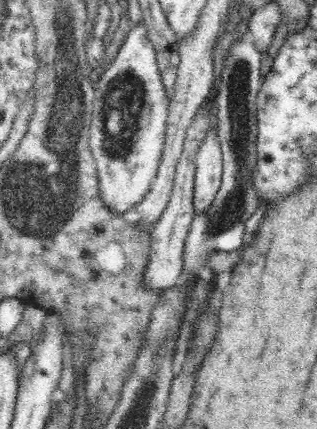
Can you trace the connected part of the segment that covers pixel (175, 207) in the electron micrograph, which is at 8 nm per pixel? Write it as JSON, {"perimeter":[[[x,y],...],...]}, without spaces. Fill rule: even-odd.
{"perimeter":[[[204,101],[198,108],[188,128],[183,145],[183,152],[181,153],[179,162],[176,164],[171,197],[166,209],[162,212],[162,215],[160,215],[160,219],[156,221],[155,226],[150,231],[150,257],[148,257],[148,265],[146,265],[146,269],[144,269],[144,275],[142,275],[142,286],[144,286],[144,288],[164,290],[166,287],[172,287],[172,285],[176,285],[176,281],[179,281],[182,273],[182,251],[192,219],[195,216],[195,207],[193,204],[193,187],[196,173],[195,159],[200,143],[204,141],[204,137],[206,137],[206,133],[208,133],[210,129],[210,111],[208,106],[206,106],[206,101]]]}

